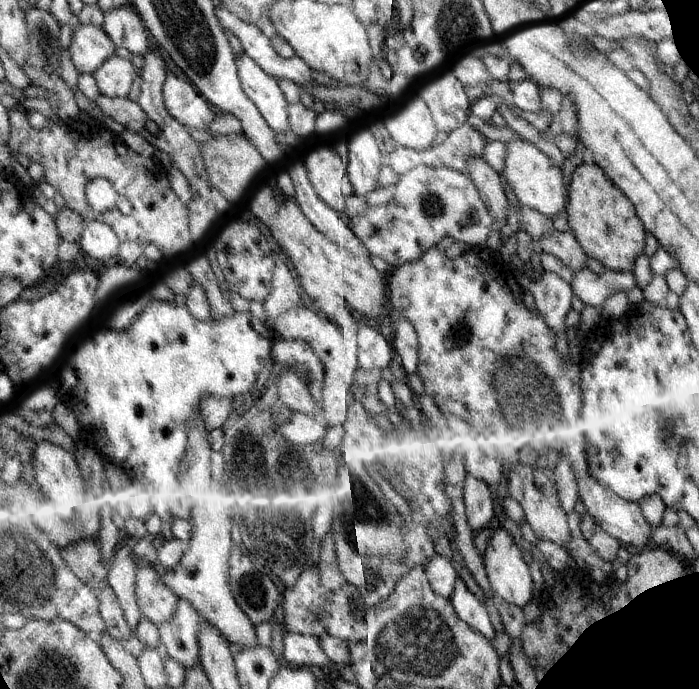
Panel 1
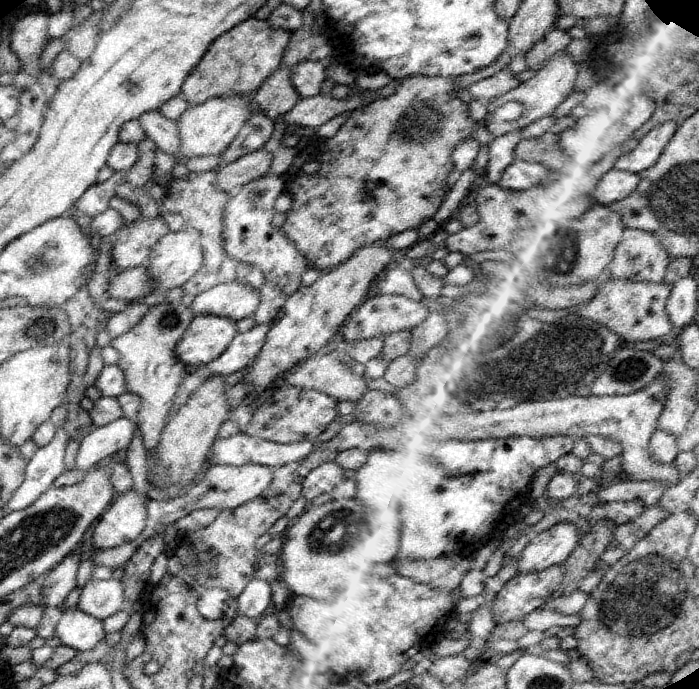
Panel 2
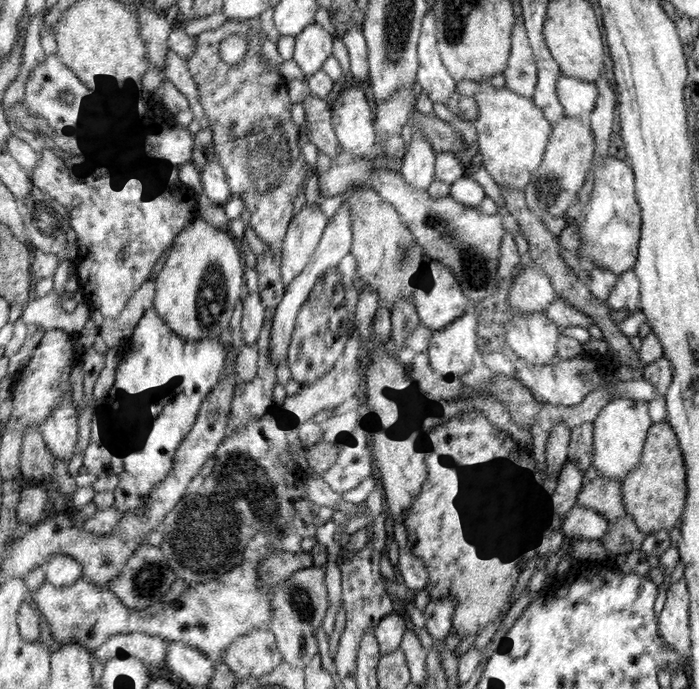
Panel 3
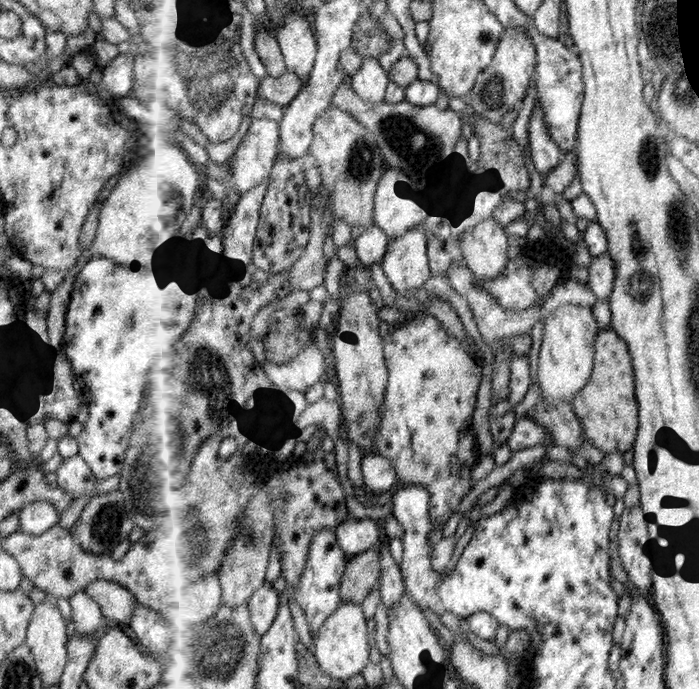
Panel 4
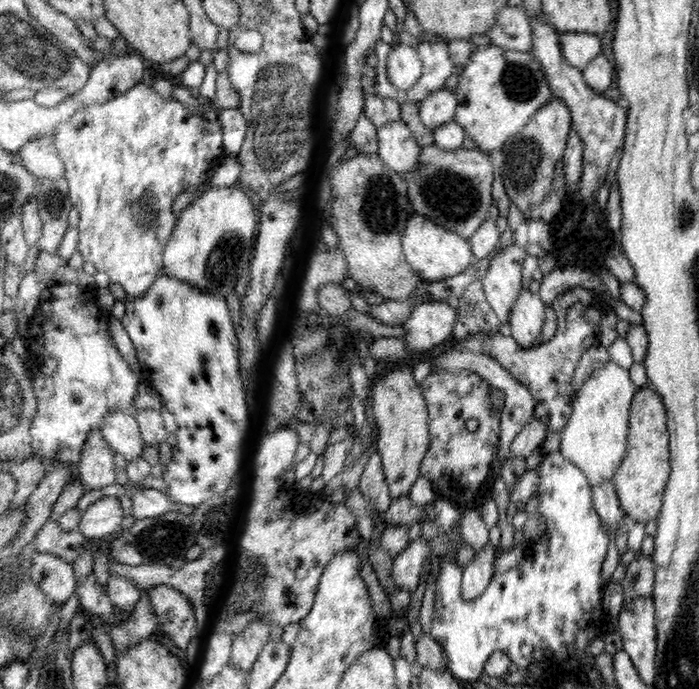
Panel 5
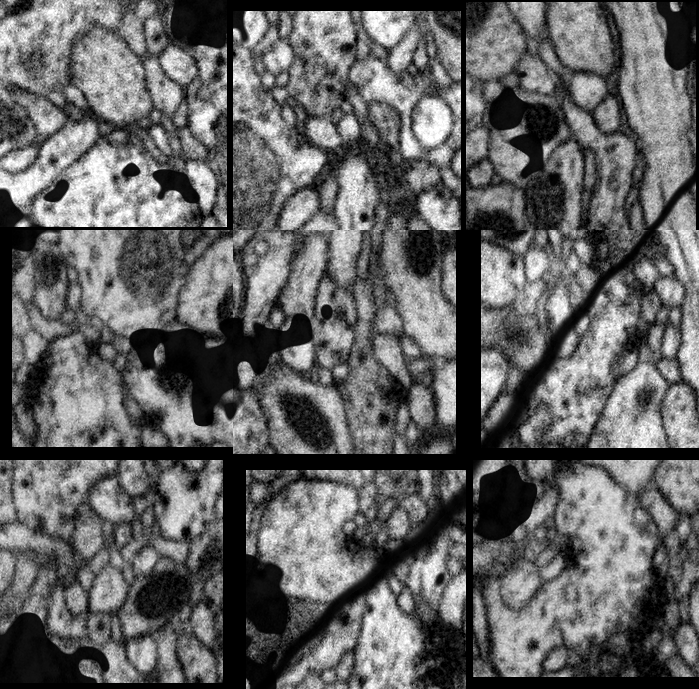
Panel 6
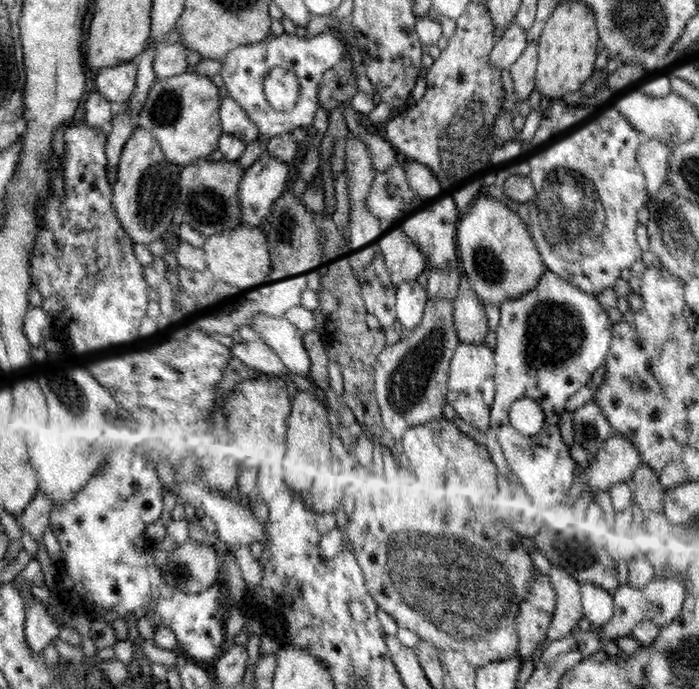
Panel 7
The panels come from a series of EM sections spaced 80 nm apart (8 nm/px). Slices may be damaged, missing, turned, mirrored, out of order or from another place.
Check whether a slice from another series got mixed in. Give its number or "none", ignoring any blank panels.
none

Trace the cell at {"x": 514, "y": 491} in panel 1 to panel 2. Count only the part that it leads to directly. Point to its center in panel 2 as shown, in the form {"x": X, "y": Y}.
{"x": 539, "y": 95}

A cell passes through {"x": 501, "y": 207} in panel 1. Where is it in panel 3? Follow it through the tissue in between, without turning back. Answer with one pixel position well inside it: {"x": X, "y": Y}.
{"x": 557, "y": 449}

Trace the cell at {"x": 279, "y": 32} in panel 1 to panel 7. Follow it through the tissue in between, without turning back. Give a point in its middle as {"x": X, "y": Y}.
{"x": 181, "y": 110}

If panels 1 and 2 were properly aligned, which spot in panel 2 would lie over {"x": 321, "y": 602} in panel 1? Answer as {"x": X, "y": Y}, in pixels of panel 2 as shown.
{"x": 628, "y": 299}

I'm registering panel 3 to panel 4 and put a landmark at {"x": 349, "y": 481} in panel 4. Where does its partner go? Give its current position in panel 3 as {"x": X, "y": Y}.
{"x": 389, "y": 577}

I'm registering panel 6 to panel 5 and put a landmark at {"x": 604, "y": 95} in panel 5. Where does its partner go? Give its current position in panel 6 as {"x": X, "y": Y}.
{"x": 613, "y": 127}

